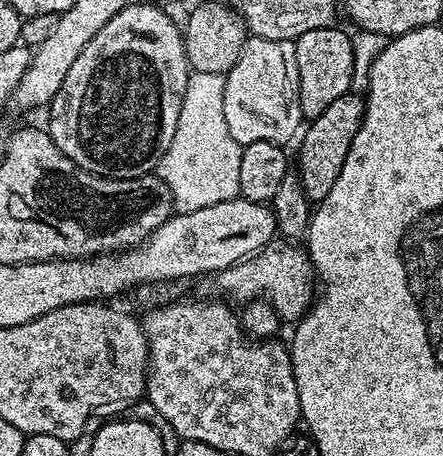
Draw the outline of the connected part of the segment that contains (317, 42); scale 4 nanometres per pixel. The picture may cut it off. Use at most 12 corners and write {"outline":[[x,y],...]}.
{"outline":[[341,27],[295,42],[301,116],[323,115],[353,86]]}

